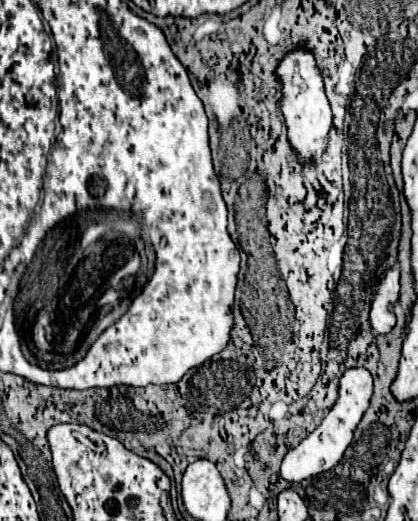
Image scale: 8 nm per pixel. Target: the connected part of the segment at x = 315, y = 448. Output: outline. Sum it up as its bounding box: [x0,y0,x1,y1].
[281,368,373,482]

